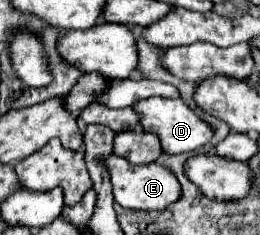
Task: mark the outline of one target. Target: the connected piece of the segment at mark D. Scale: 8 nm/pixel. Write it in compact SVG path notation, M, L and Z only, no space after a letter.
M146 98L146 100L140 100L138 104L134 104L132 108L142 116L142 128L146 132L156 132L160 136L162 148L168 154L194 152L194 150L202 148L204 144L208 144L212 140L212 136L214 136L212 126L206 120L198 118L196 112L190 110L190 106L182 98L176 98L176 100L170 100L170 98Z

